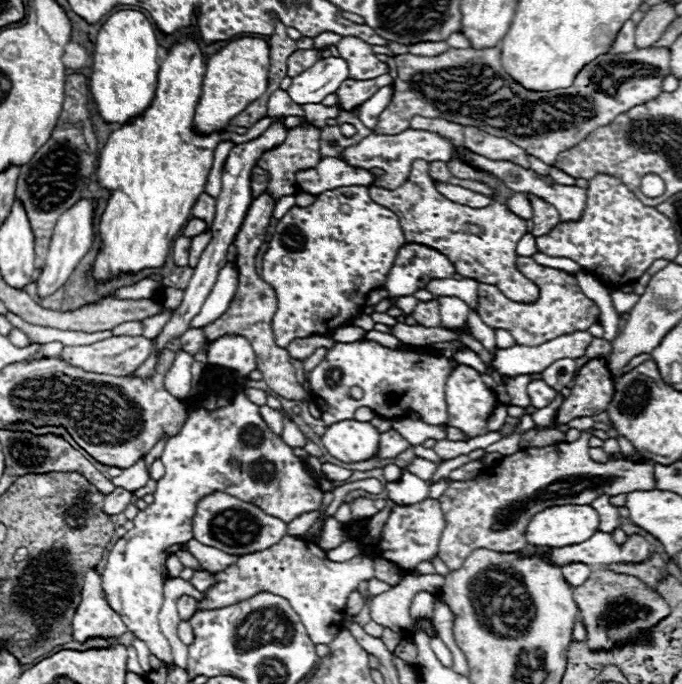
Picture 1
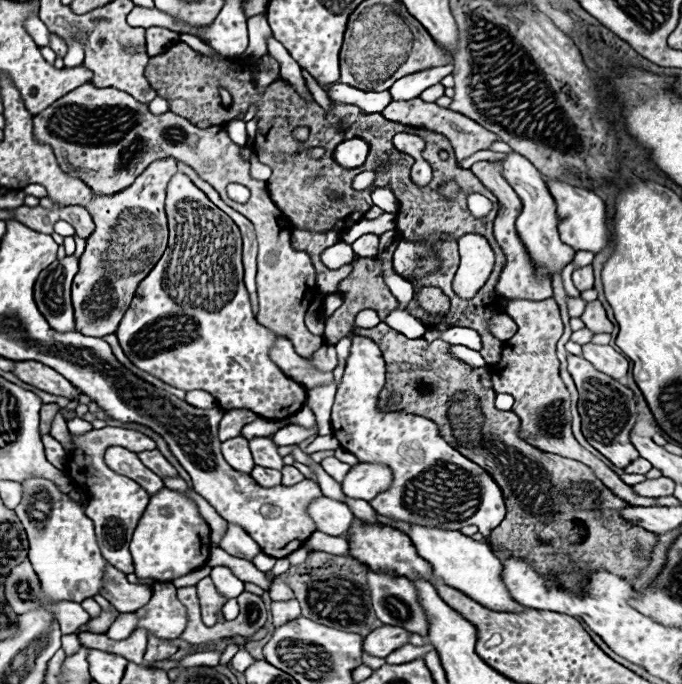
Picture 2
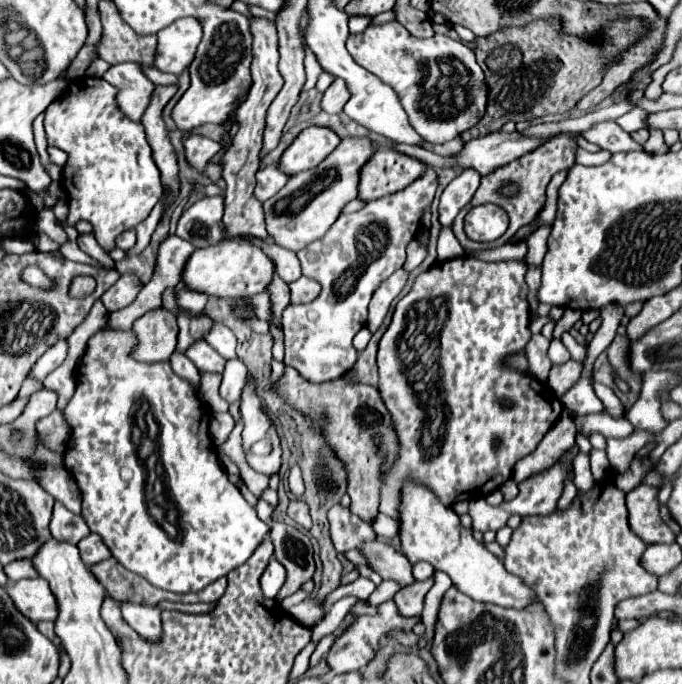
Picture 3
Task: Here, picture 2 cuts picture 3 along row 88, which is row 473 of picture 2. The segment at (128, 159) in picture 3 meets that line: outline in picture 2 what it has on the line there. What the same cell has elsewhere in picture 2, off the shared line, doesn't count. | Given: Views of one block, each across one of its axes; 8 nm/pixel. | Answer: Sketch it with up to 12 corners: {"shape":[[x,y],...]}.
{"shape":[[106,426],[70,434],[66,474],[88,498],[100,550],[134,572],[128,544],[148,494],[106,468],[104,452],[156,444]]}

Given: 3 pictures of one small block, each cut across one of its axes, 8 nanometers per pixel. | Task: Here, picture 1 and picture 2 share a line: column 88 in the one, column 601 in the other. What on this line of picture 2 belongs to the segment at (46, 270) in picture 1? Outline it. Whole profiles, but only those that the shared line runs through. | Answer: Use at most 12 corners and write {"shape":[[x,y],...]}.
{"shape":[[546,178],[558,232],[574,250],[608,242],[606,206],[586,188]]}

